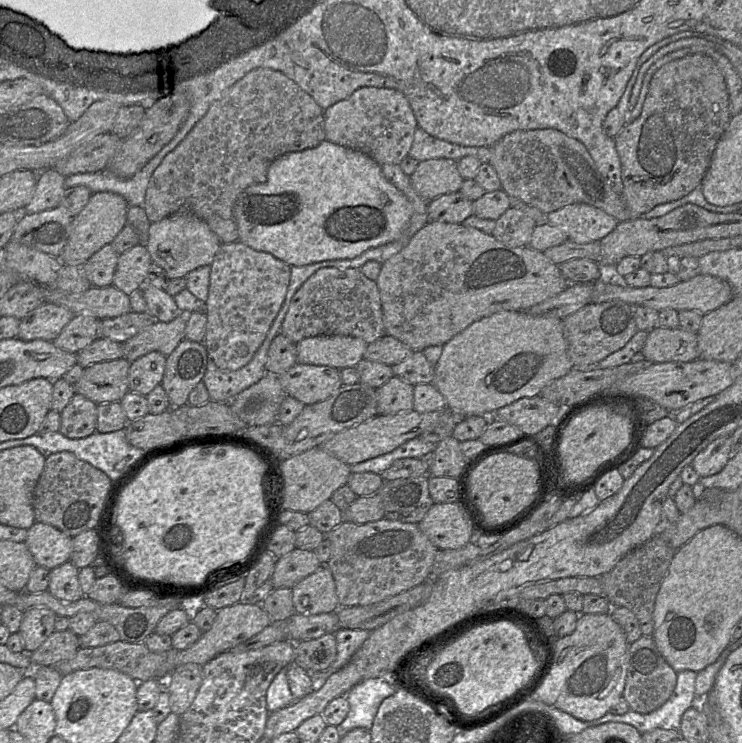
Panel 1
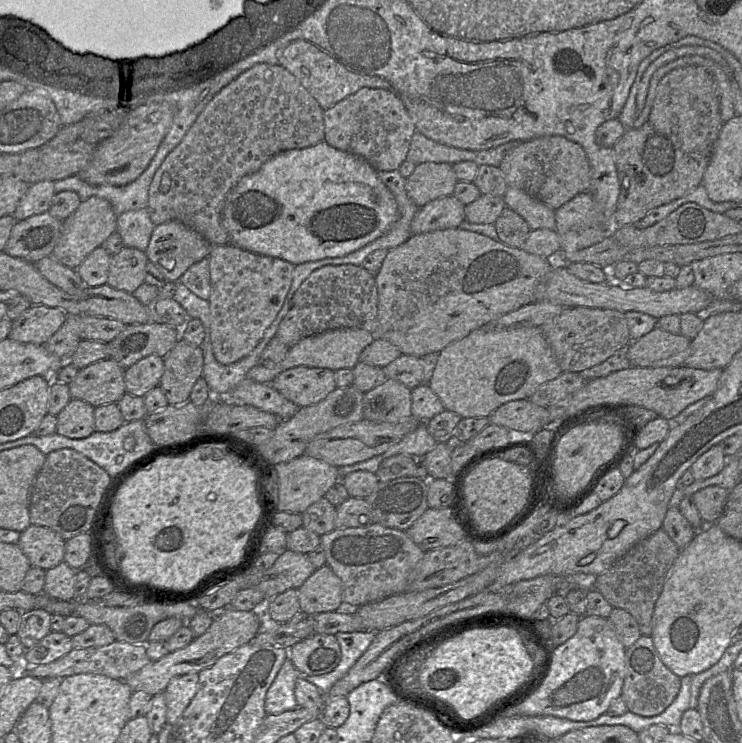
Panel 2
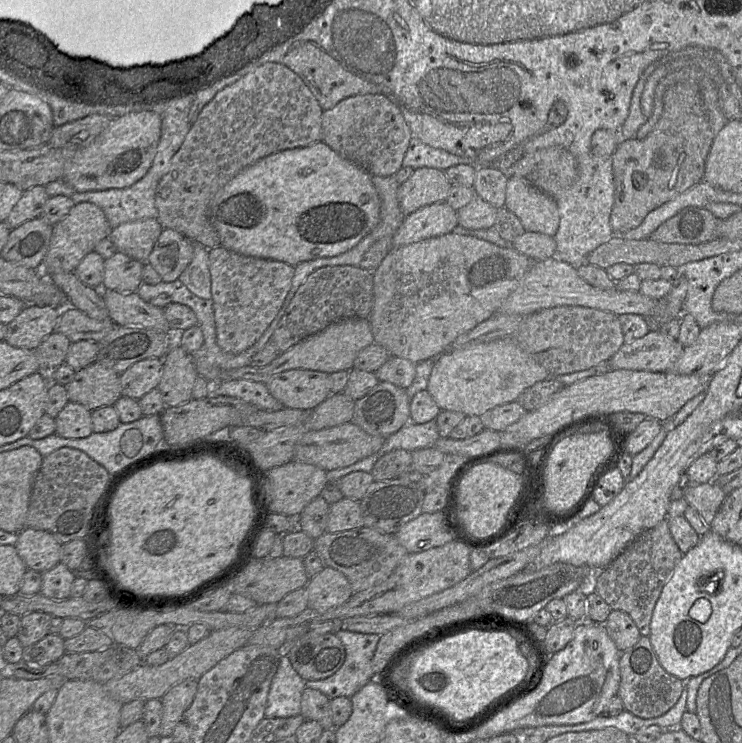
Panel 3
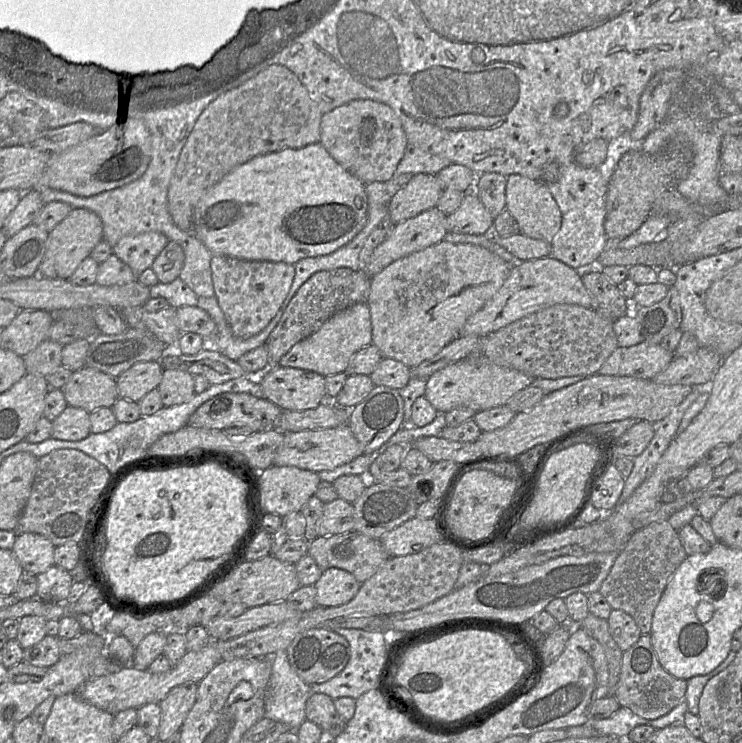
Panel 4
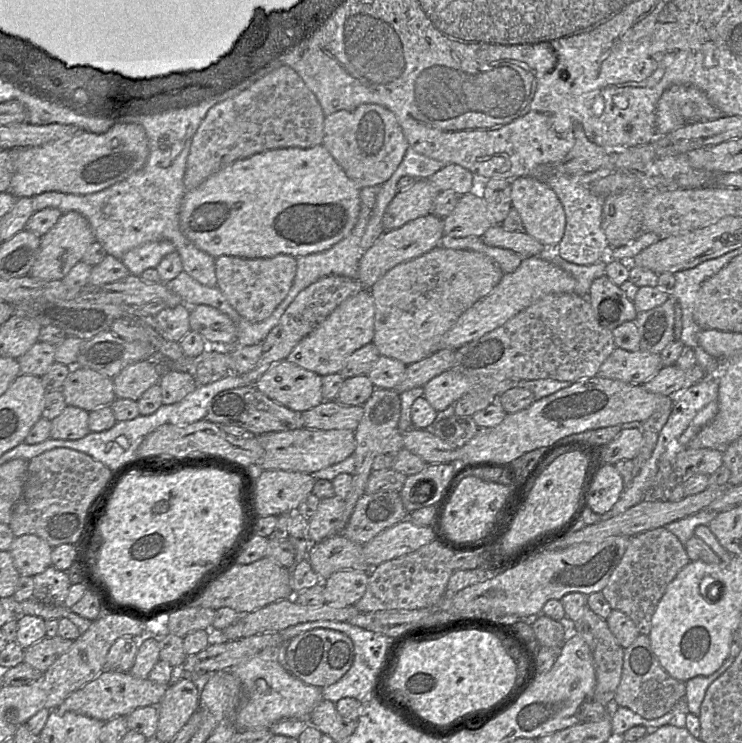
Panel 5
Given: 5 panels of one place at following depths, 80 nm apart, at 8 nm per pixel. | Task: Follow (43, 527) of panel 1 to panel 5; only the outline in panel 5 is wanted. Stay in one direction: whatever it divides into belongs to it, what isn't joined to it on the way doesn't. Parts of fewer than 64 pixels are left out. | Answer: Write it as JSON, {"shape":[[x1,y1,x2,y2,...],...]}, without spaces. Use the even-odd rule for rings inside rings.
{"shape":[[32,534,15,537,9,548,20,575,31,577,52,566,52,551,46,540]]}

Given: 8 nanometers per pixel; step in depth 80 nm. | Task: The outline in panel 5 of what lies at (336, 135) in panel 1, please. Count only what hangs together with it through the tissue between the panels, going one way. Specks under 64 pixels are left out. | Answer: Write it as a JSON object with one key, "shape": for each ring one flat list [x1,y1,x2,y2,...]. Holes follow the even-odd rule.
{"shape":[[362,104,354,110,340,110,325,117,322,145,346,175,364,188,385,183,403,160,409,143,390,110,379,104]]}

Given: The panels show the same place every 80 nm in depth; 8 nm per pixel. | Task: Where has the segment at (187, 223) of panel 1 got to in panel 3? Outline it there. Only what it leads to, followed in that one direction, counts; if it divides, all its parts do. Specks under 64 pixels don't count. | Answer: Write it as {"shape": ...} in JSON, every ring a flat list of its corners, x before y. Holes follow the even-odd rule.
{"shape":[[164,228,148,262,166,283,177,280,194,256,192,241,171,228]]}

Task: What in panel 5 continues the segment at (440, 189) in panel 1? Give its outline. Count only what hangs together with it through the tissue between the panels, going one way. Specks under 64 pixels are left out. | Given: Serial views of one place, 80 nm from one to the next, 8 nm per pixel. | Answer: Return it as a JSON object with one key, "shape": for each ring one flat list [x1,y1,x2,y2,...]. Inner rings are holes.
{"shape":[[416,179,409,188,398,191,384,212,384,231,399,228,431,213,438,193,439,190,428,179]]}

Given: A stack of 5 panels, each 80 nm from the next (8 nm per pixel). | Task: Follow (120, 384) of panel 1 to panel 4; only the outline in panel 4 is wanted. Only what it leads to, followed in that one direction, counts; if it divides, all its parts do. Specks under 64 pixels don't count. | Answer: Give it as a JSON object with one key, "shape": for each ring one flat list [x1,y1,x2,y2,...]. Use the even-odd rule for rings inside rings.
{"shape":[[86,365,72,373,62,390,68,405,82,408,89,413,103,407,113,408,119,398,116,378]]}

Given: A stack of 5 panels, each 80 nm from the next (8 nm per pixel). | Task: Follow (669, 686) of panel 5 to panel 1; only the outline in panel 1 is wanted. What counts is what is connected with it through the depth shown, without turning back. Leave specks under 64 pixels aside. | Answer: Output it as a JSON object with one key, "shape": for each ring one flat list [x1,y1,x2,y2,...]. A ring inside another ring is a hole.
{"shape":[[642,635,629,645,629,664,622,696,630,710,648,714,660,708,670,698,676,682,677,672,663,658,652,636]]}

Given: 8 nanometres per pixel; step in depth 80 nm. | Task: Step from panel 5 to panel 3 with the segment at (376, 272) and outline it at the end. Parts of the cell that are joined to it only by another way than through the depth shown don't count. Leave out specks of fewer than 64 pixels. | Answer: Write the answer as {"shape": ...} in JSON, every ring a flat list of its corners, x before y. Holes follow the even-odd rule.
{"shape":[[446,201,424,206,406,215,391,237,391,246,400,247,450,233,458,225,457,211]]}

